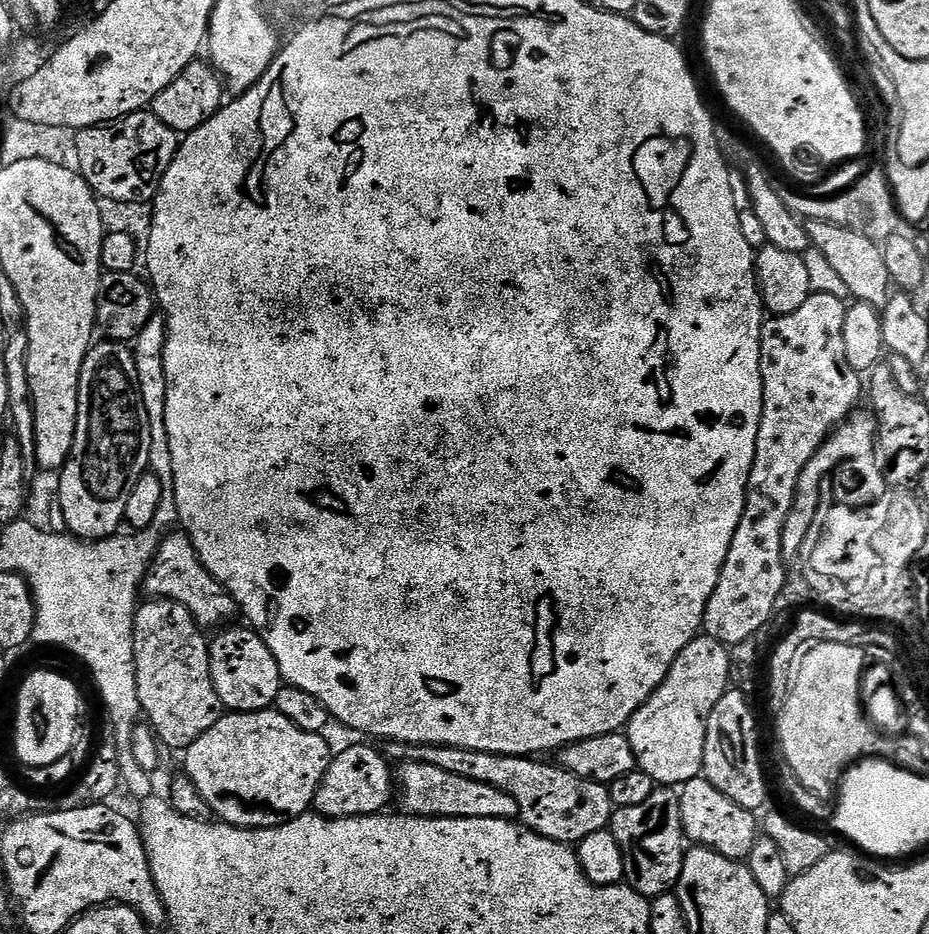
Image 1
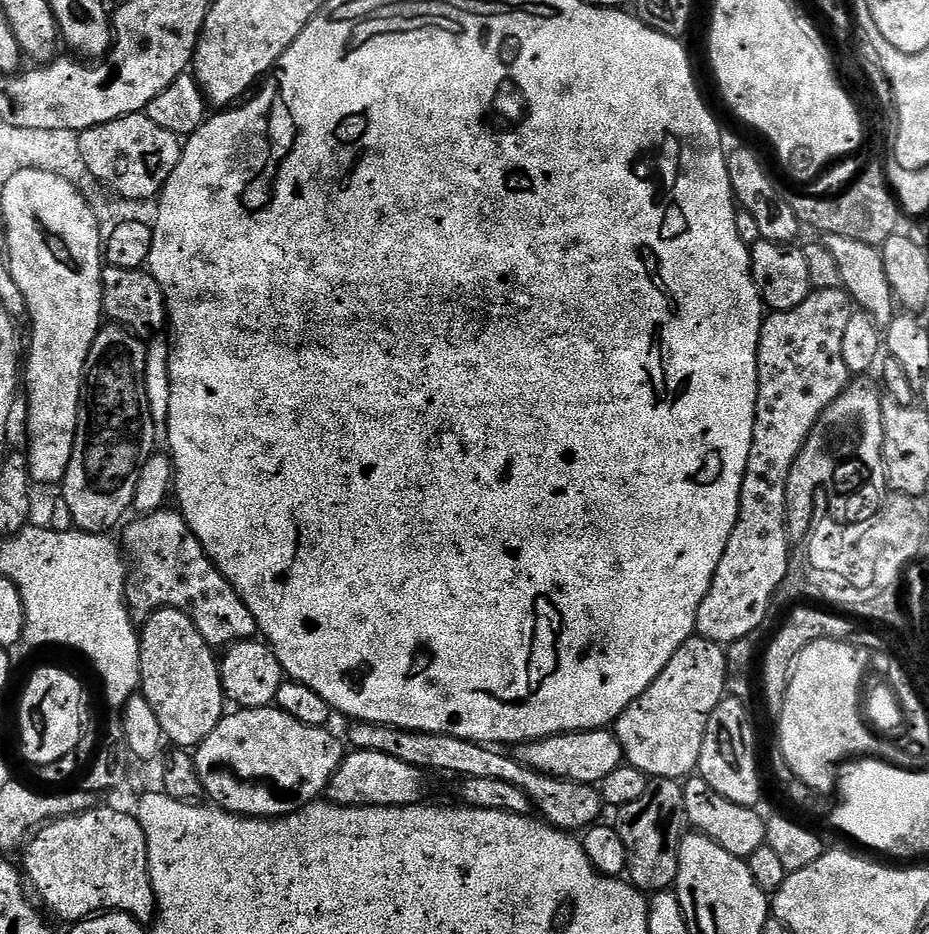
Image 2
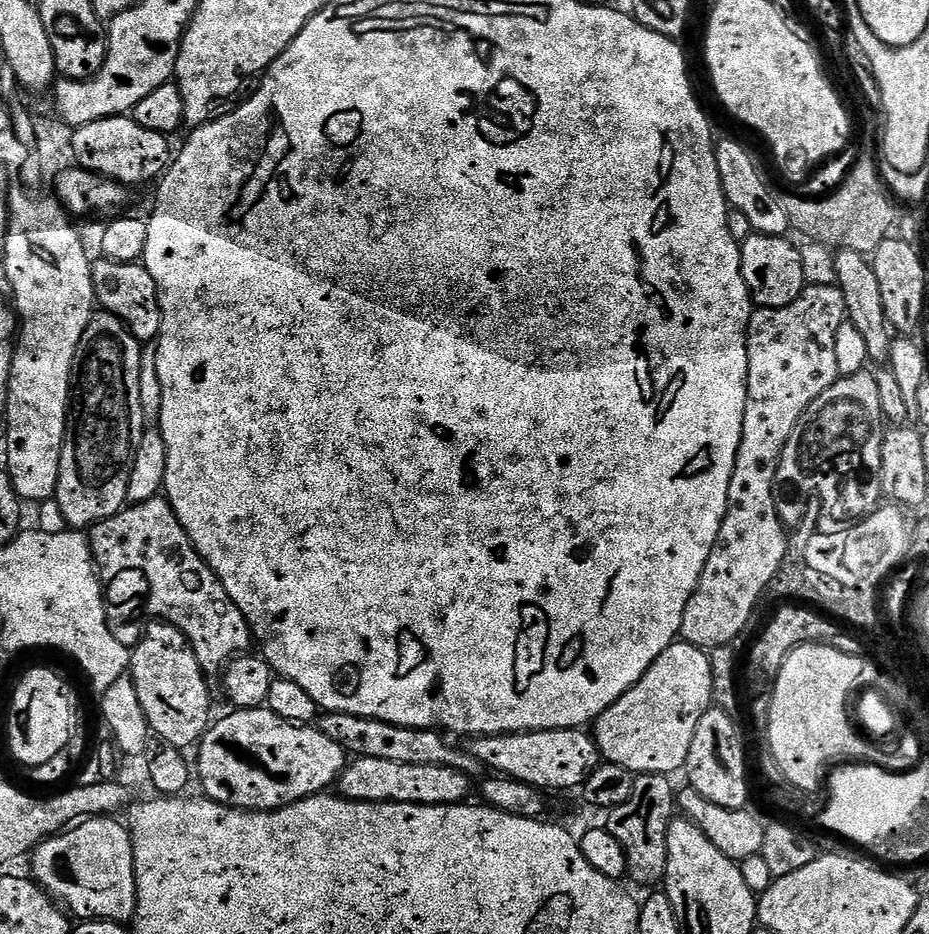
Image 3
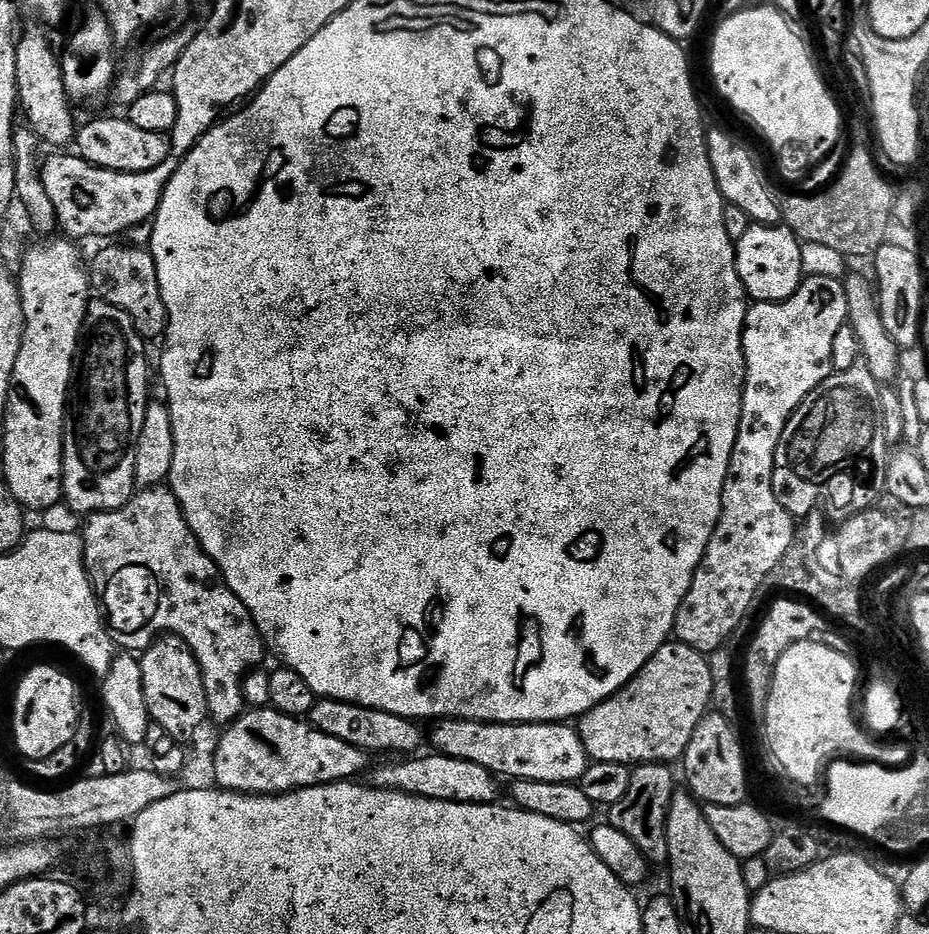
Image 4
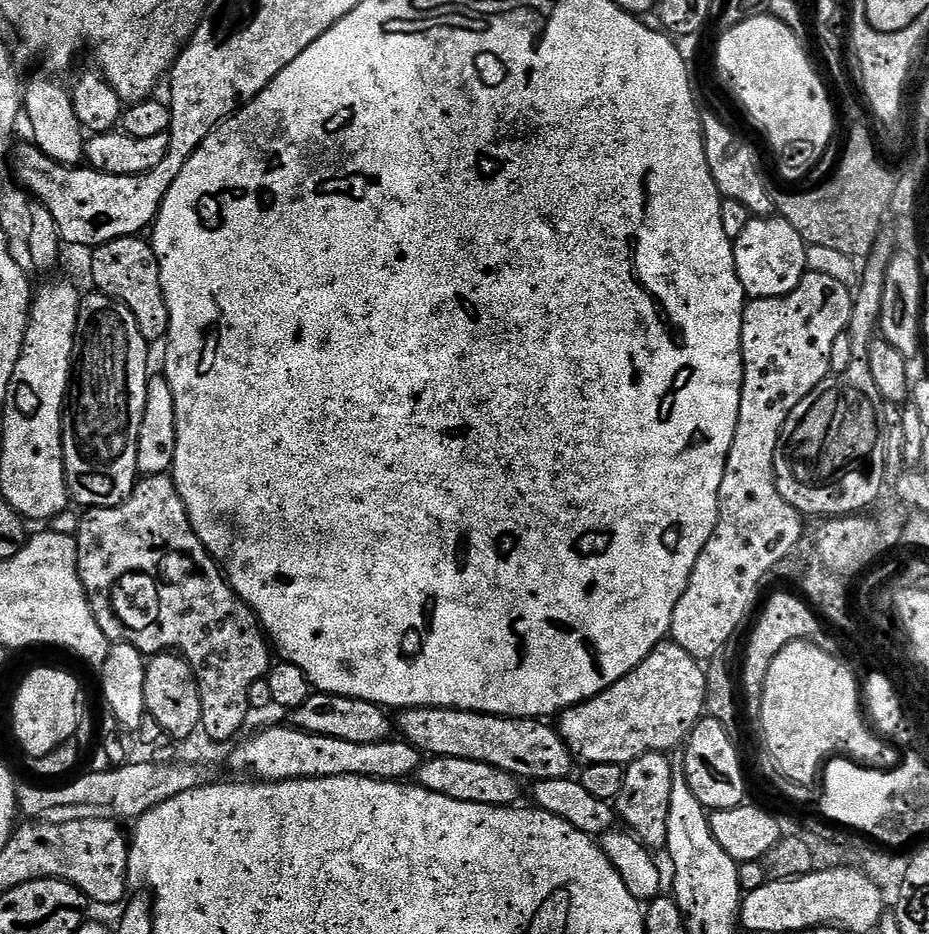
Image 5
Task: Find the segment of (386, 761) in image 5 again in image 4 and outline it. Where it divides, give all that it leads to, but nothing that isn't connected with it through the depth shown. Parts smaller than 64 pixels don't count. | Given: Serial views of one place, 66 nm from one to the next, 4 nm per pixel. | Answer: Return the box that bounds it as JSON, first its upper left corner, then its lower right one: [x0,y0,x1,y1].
[212,706,370,796]

